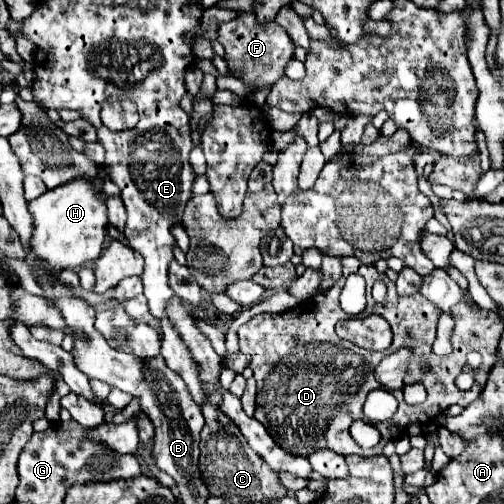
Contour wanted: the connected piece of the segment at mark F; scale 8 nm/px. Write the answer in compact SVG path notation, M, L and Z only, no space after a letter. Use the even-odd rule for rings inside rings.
M241 13L237 19L227 21L219 27L219 43L225 47L225 61L229 63L231 71L243 79L245 83L253 83L257 89L263 85L273 85L285 73L287 61L293 59L293 41L285 33L285 29L277 23L259 25L253 13Z

